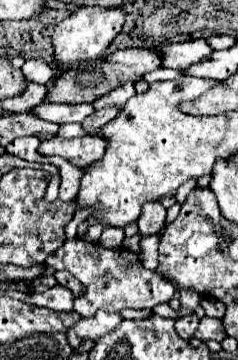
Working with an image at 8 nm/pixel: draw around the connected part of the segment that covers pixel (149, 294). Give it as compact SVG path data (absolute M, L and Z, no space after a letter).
M66 239L64 245L46 259L46 265L52 269L70 271L84 285L84 293L74 301L74 311L78 311L82 317L94 317L98 309L116 313L128 307L152 309L160 303L168 303L176 293L170 281L158 277L156 271L148 271L142 267L138 253L132 253L122 247L106 249L98 243L88 243L82 239Z

